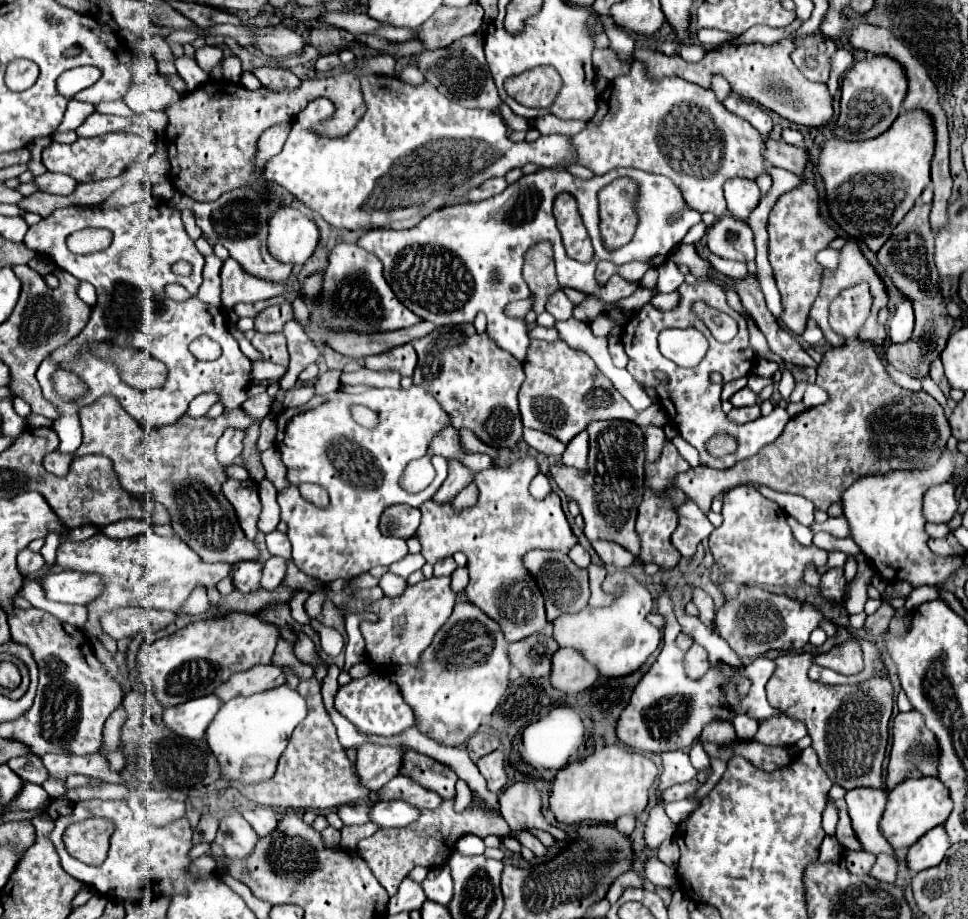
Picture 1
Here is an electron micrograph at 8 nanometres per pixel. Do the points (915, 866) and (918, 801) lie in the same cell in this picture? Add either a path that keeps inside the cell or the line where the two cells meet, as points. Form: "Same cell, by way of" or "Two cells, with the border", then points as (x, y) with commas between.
Two cells, with the border (907, 849), (910, 849), (912, 844), (915, 844), (924, 834), (929, 833), (930, 830), (944, 825)

